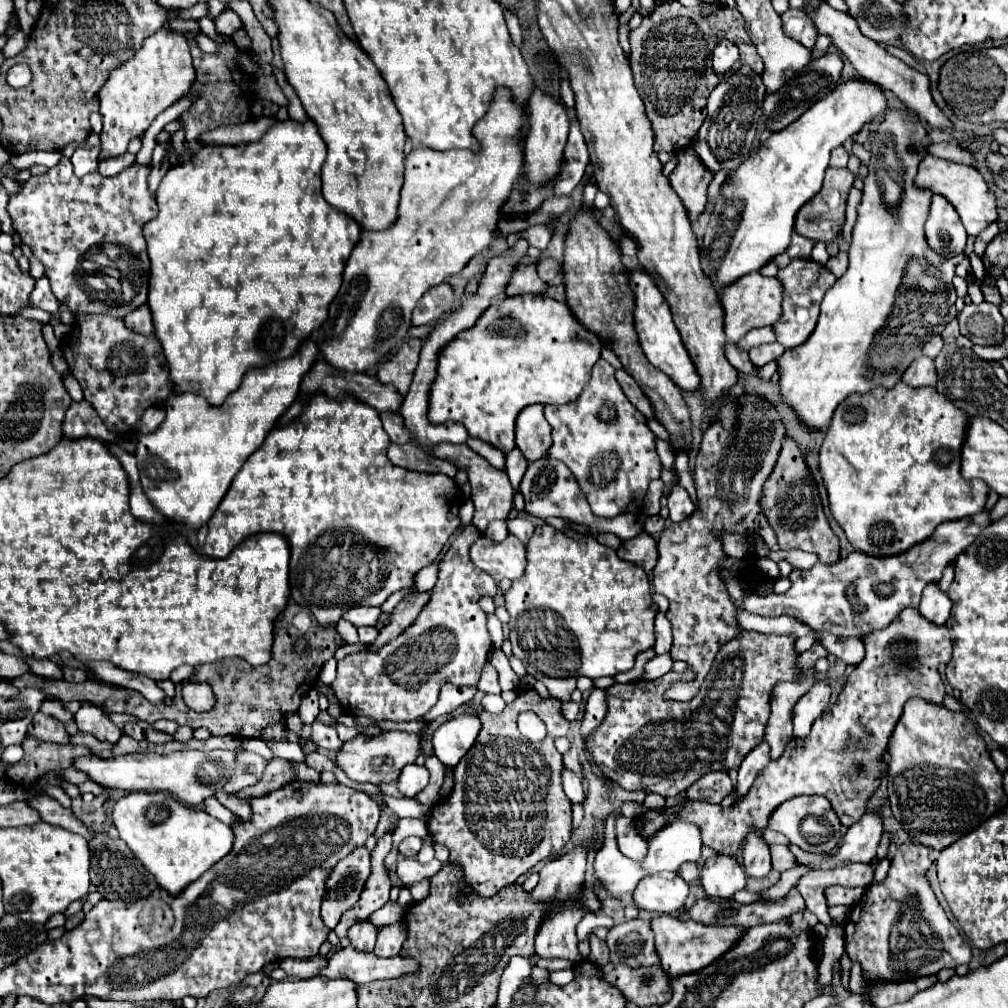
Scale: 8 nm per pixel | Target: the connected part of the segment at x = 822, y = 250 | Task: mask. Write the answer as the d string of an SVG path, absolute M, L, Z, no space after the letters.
M822 241L816 242L811 252L811 259L825 265L829 258L830 256L826 249L826 243Z

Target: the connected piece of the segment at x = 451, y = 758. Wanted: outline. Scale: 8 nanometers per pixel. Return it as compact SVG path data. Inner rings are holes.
M456 716L448 722L440 724L440 728L432 736L434 754L446 764L450 770L456 768L460 758L472 748L476 736L480 732L480 718L478 716Z

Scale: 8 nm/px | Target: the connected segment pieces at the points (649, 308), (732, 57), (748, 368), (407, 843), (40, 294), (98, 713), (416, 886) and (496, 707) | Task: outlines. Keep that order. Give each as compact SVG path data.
M636 270L630 274L630 286L634 290L636 296L636 310L634 310L634 320L636 320L636 332L640 336L640 344L642 350L646 354L646 358L660 368L664 374L670 376L670 380L686 392L696 392L700 388L700 376L694 370L694 364L688 356L688 350L682 344L682 338L672 322L672 314L670 314L670 306L664 300L662 292L658 290L658 286L654 284L654 280L650 278L650 274L646 274L644 270Z
M720 42L714 50L714 70L718 76L724 76L738 62L738 48L732 42Z
M726 342L726 346L724 346L724 354L726 354L728 362L730 362L736 370L746 372L746 374L750 374L750 372L756 370L756 368L750 364L750 360L748 360L748 352L746 352L746 350L738 350L736 344Z
M406 838L406 840L400 842L398 848L400 848L400 854L404 858L416 858L418 850L422 848L422 840L420 838Z
M42 276L38 282L36 282L36 288L32 292L32 306L36 308L42 308L46 310L48 314L56 314L58 312L58 306L60 302L54 298L54 292L50 290L50 282L46 276Z
M84 702L80 706L80 710L74 714L74 722L76 722L78 730L90 732L98 740L106 740L106 742L116 744L118 738L122 736L122 730L98 706L94 706L90 702Z
M430 880L414 882L414 884L410 884L410 886L408 886L408 890L410 890L414 902L424 900L426 898L426 894L428 894L428 890L430 890Z
M486 694L484 700L482 700L482 704L484 704L486 712L492 712L492 714L500 714L504 710L504 706L506 706L504 700L502 700L502 696L494 696L494 694Z

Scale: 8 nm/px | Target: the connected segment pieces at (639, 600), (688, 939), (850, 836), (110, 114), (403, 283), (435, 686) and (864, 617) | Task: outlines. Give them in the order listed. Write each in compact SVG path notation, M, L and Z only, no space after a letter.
M550 524L536 526L526 546L526 558L528 564L522 578L512 582L506 592L510 642L514 656L522 660L526 672L540 680L554 698L568 702L578 676L600 678L628 672L634 666L636 654L654 646L654 616L658 614L658 606L652 600L648 576L640 566L620 560L616 550L600 544L594 536L556 530Z
M666 914L652 918L652 930L656 936L660 964L674 978L682 974L694 974L694 970L710 966L710 962L718 960L746 932L738 930L738 926L702 926L700 922L680 922L678 918Z
M866 812L862 820L848 828L846 840L842 842L838 854L810 854L798 846L790 846L790 850L798 858L800 866L810 866L814 870L838 868L852 862L870 862L876 856L876 846L882 832L882 816L878 812Z
M164 26L146 38L142 48L128 62L124 62L124 66L114 70L100 90L100 114L104 118L104 130L100 134L100 160L124 154L128 142L136 136L142 136L160 112L188 94L192 84L194 66L186 36Z
M498 88L490 110L482 120L476 122L472 134L480 142L480 150L460 150L460 152L438 152L432 148L412 148L404 158L404 184L400 190L398 204L398 222L390 230L380 232L362 232L360 242L356 244L352 256L346 262L344 284L330 304L328 320L316 330L316 344L320 354L338 370L346 372L364 372L384 356L392 354L396 346L402 344L410 324L412 310L422 294L442 284L448 276L458 274L476 254L484 252L490 246L496 224L502 216L502 202L508 200L514 182L518 182L524 152L520 140L528 128L528 112L514 102L508 88Z
M466 526L454 540L450 550L440 560L440 574L438 582L432 590L430 602L422 608L416 622L406 628L394 642L386 642L382 650L376 652L358 652L348 654L338 662L338 676L332 682L332 690L338 696L342 710L352 716L366 716L374 720L396 720L396 722L410 722L422 720L422 716L438 702L440 686L450 682L458 686L476 686L480 680L480 672L488 662L488 654L492 650L490 634L486 630L486 612L480 608L482 596L496 594L496 582L484 572L478 570L470 562L470 546L480 538L476 526Z
M984 510L970 518L944 522L934 530L926 542L912 546L906 554L874 558L870 554L852 552L848 558L834 564L816 564L810 570L792 570L792 588L786 594L756 596L750 594L744 600L734 600L738 608L760 616L790 614L800 622L806 622L812 630L826 630L838 638L864 636L870 630L886 628L904 608L920 604L922 590L930 582L938 582L946 564L950 564L964 548L968 548L976 536L990 524L990 512Z

